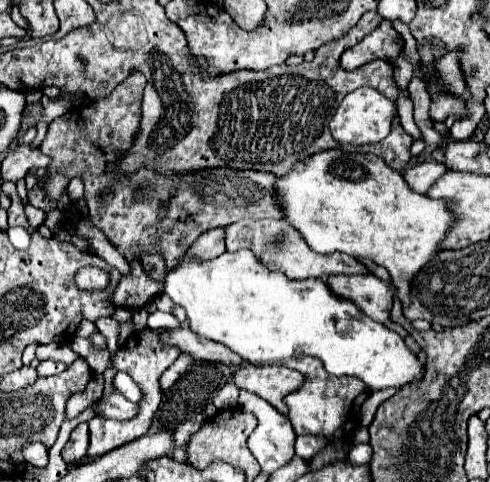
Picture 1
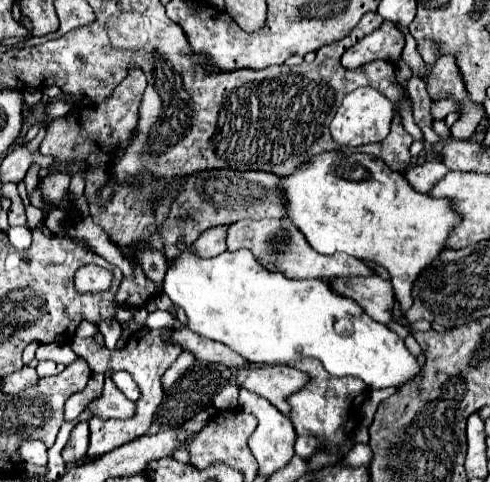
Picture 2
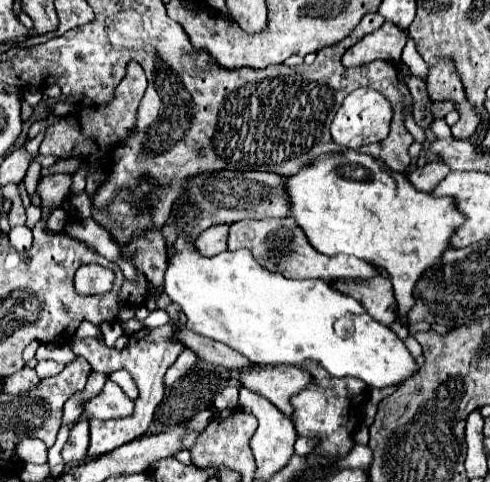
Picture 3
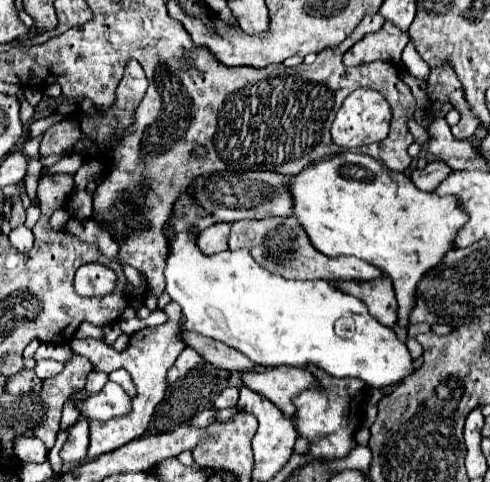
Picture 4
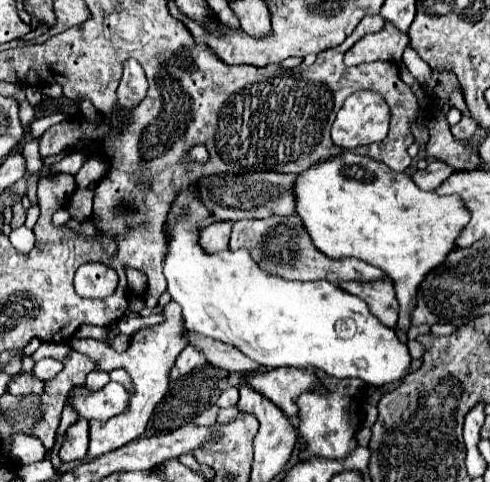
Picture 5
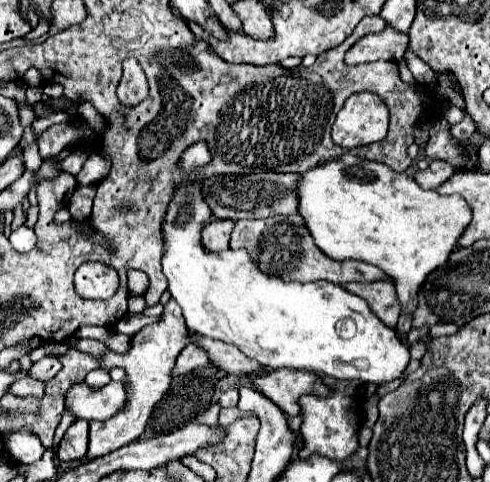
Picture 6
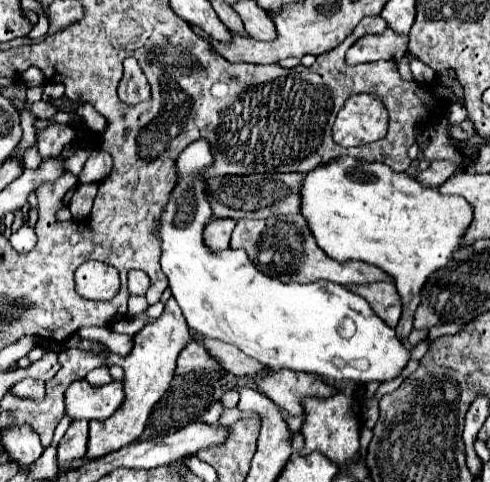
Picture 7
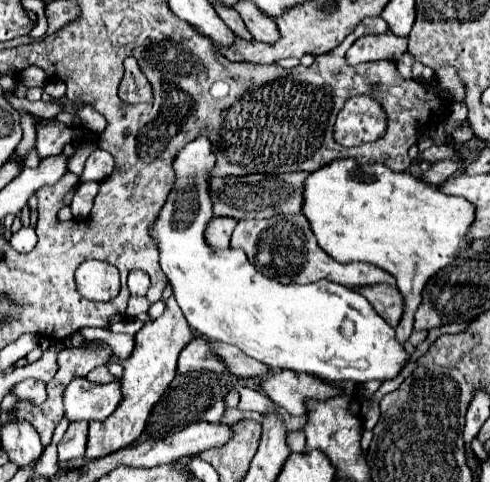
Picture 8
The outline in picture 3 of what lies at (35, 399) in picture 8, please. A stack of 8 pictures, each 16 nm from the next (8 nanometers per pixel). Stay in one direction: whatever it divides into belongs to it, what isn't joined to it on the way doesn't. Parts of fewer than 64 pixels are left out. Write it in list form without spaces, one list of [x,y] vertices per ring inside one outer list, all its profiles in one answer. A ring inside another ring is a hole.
[[[22,368],[20,372],[6,378],[4,392],[20,394],[20,392],[28,392],[30,388],[38,388],[38,384],[40,384],[40,378],[36,376],[36,372],[32,368]]]

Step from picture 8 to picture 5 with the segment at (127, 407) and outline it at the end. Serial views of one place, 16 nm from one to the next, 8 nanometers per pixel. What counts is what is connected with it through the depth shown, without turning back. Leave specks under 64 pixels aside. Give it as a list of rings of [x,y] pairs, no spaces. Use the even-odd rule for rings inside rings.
[[[170,300],[170,302],[164,306],[164,322],[154,324],[154,326],[146,326],[146,328],[142,328],[140,332],[136,332],[136,334],[132,336],[132,340],[130,340],[130,348],[128,348],[124,354],[114,352],[112,348],[108,348],[108,346],[106,346],[104,342],[100,342],[100,340],[74,340],[74,342],[72,342],[72,348],[78,350],[78,352],[84,352],[86,356],[90,356],[97,364],[97,369],[103,370],[105,363],[108,368],[124,368],[124,370],[128,372],[130,382],[132,382],[132,388],[134,388],[134,392],[130,392],[130,400],[128,400],[128,410],[126,410],[126,412],[122,412],[122,414],[118,414],[118,416],[114,416],[114,418],[110,418],[110,420],[106,420],[106,422],[90,420],[90,448],[88,448],[88,458],[90,458],[90,460],[92,460],[92,458],[98,458],[98,456],[102,456],[102,454],[108,454],[108,452],[112,452],[112,450],[118,450],[120,446],[124,446],[124,444],[128,444],[128,442],[140,438],[140,434],[146,430],[146,424],[148,424],[148,420],[150,420],[150,416],[152,416],[152,412],[154,412],[154,406],[162,400],[162,396],[164,396],[166,390],[168,390],[170,370],[174,368],[174,362],[176,362],[178,354],[180,354],[180,352],[184,350],[184,346],[188,344],[188,338],[186,338],[184,332],[186,332],[186,326],[184,326],[184,318],[182,318],[180,306],[178,306],[174,300]]]

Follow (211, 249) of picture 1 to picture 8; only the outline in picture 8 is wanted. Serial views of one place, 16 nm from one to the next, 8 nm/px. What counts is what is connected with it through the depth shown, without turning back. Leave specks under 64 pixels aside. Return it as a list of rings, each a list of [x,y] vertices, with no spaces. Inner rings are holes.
[[[228,216],[214,218],[206,228],[206,240],[214,248],[228,248],[230,246],[230,234],[232,234],[236,224],[238,224],[238,220],[232,220]]]

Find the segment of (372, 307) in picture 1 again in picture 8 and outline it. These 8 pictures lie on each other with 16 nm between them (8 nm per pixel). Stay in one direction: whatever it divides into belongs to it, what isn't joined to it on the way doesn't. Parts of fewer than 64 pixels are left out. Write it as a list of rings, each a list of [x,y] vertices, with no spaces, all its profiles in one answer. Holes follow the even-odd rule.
[[[374,284],[374,286],[362,286],[356,288],[356,292],[360,292],[362,296],[368,298],[368,302],[374,306],[376,312],[380,312],[380,316],[392,326],[396,328],[400,318],[402,318],[402,310],[404,310],[404,298],[400,296],[400,292],[394,286],[386,286],[386,284]]]

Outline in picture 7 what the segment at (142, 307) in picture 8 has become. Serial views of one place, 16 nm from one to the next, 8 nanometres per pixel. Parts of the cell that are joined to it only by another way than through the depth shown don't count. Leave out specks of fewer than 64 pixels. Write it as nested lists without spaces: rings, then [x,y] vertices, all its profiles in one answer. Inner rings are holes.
[[[130,296],[127,308],[128,316],[138,316],[138,314],[142,314],[146,310],[144,304],[142,304],[142,300],[146,300],[146,298],[144,296]]]

